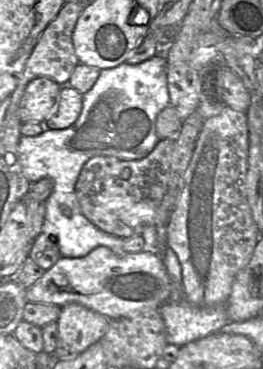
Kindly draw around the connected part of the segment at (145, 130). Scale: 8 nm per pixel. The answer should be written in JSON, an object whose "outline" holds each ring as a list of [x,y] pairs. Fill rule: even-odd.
{"outline":[[[155,55],[152,58],[146,61],[143,61],[139,64],[128,64],[124,62],[114,68],[100,70],[99,77],[97,78],[93,87],[88,92],[82,95],[83,95],[82,110],[77,120],[70,127],[65,128],[65,129],[44,128],[44,131],[40,135],[37,135],[37,136],[23,136],[22,135],[20,137],[18,152],[19,152],[19,159],[20,159],[22,172],[25,178],[30,183],[38,182],[43,178],[50,178],[53,181],[53,184],[54,184],[53,191],[50,194],[50,196],[47,198],[47,200],[45,201],[46,211],[45,211],[45,219],[42,225],[41,233],[46,234],[49,237],[51,235],[54,235],[57,238],[57,243],[55,242],[55,244],[57,244],[62,257],[64,258],[84,257],[87,254],[89,254],[93,249],[100,246],[108,247],[116,254],[128,254],[128,253],[125,253],[123,249],[122,238],[110,235],[100,230],[82,214],[81,208],[80,208],[80,205],[75,193],[75,185],[84,164],[92,157],[112,156],[123,161],[140,160],[140,159],[145,158],[157,145],[160,139],[156,133],[156,118],[160,111],[162,111],[165,107],[170,105],[170,98],[169,98],[169,93],[168,93],[168,88],[167,88],[167,60],[165,59],[165,55]],[[63,207],[69,208],[70,216],[66,216],[62,213],[61,209]]]}

